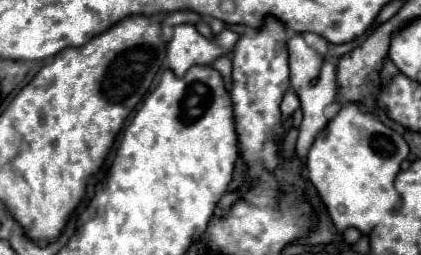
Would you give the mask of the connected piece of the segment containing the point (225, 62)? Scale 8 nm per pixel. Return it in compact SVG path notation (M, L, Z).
M219 56L213 64L211 64L221 76L223 76L223 82L225 82L225 88L231 90L231 70L233 70L233 64L231 64L231 56Z

